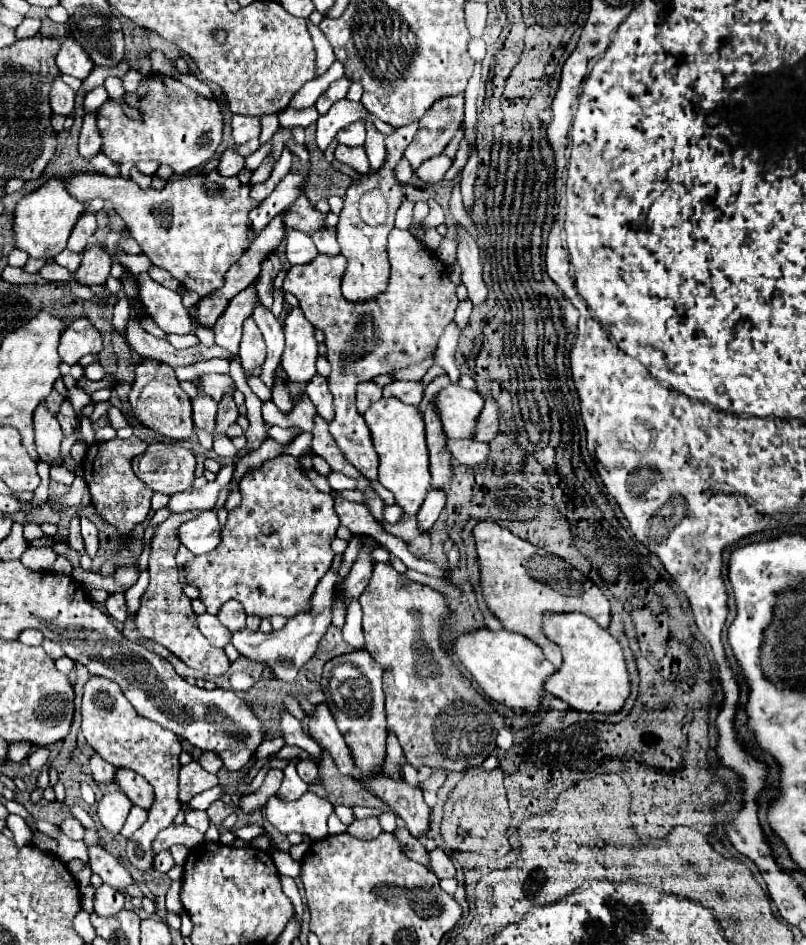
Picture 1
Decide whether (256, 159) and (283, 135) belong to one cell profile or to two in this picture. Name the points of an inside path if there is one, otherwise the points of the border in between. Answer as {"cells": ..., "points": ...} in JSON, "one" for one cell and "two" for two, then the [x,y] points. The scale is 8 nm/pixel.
{"cells":"two","points":[[268,155],[272,149],[271,140]]}

